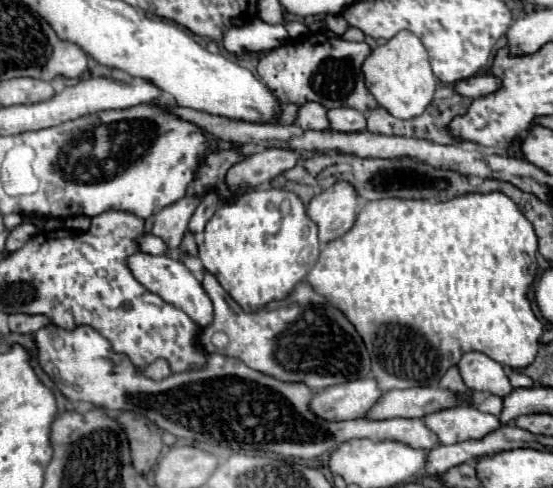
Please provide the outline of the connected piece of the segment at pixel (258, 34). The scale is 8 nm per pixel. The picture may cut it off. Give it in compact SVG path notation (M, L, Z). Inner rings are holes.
M255 18L251 24L231 28L223 36L223 46L231 54L245 52L269 52L289 42L289 34L285 26L267 24L261 18Z

